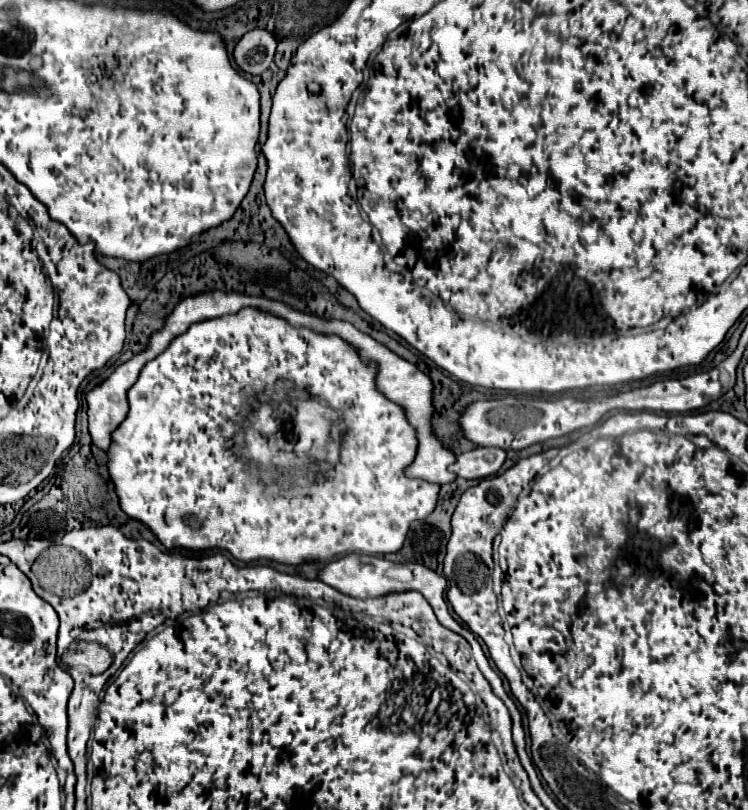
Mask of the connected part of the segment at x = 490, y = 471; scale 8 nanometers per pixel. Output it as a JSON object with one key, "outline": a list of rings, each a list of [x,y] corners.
{"outline":[[[476,447],[474,451],[462,453],[452,465],[450,471],[464,479],[484,479],[496,475],[506,459],[506,451],[502,449],[486,449]]]}

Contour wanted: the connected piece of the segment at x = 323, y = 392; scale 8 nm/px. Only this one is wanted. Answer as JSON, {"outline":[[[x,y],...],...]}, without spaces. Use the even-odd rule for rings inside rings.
{"outline":[[[246,307],[234,315],[228,315],[228,317],[216,317],[216,319],[208,319],[202,323],[194,323],[184,335],[176,337],[160,357],[146,363],[138,381],[128,391],[128,403],[130,403],[128,417],[114,431],[114,435],[112,435],[114,443],[108,451],[110,477],[116,485],[116,493],[120,497],[120,505],[122,505],[124,513],[128,513],[128,517],[138,519],[144,525],[148,525],[154,531],[154,535],[160,539],[160,543],[170,551],[178,549],[178,547],[192,549],[192,551],[224,549],[224,551],[232,553],[232,557],[236,557],[238,561],[244,561],[244,563],[258,561],[258,559],[270,559],[270,561],[278,561],[278,563],[286,563],[286,565],[300,565],[300,563],[312,561],[312,559],[330,561],[336,555],[346,555],[346,553],[382,553],[384,555],[384,553],[398,551],[404,545],[410,523],[424,519],[436,507],[440,487],[434,483],[428,483],[422,479],[410,479],[404,475],[404,467],[416,457],[416,447],[418,447],[416,433],[410,427],[410,423],[406,421],[402,407],[388,401],[384,395],[380,395],[376,391],[376,365],[374,367],[362,365],[356,349],[352,345],[340,341],[340,337],[332,337],[332,335],[324,337],[310,329],[296,329],[270,313],[262,313],[258,309]],[[244,403],[248,403],[250,409],[256,403],[254,411],[250,411],[252,417],[242,413]],[[246,419],[250,419],[250,425],[244,427],[244,449],[240,451],[244,459],[240,459],[234,451],[240,447],[240,441],[236,443],[234,437],[240,431],[240,427],[246,423]],[[260,477],[266,483],[276,479],[280,485],[290,485],[290,487],[282,491],[276,483],[264,485],[260,481]]]}

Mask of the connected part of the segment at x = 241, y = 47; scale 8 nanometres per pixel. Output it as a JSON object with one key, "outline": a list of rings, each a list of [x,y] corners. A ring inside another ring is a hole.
{"outline":[[[264,29],[248,31],[234,47],[236,65],[248,75],[264,73],[276,51],[276,37]]]}

